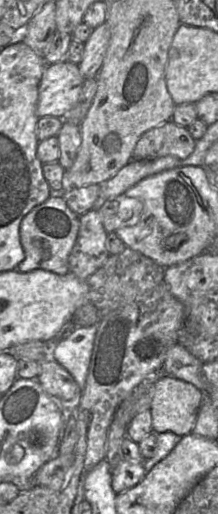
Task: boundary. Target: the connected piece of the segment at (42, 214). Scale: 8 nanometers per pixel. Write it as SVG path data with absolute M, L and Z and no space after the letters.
M52 194L44 203L34 207L21 221L20 242L25 257L16 268L21 273L41 269L58 275L69 271L69 255L76 243L80 216L67 205L61 194Z

